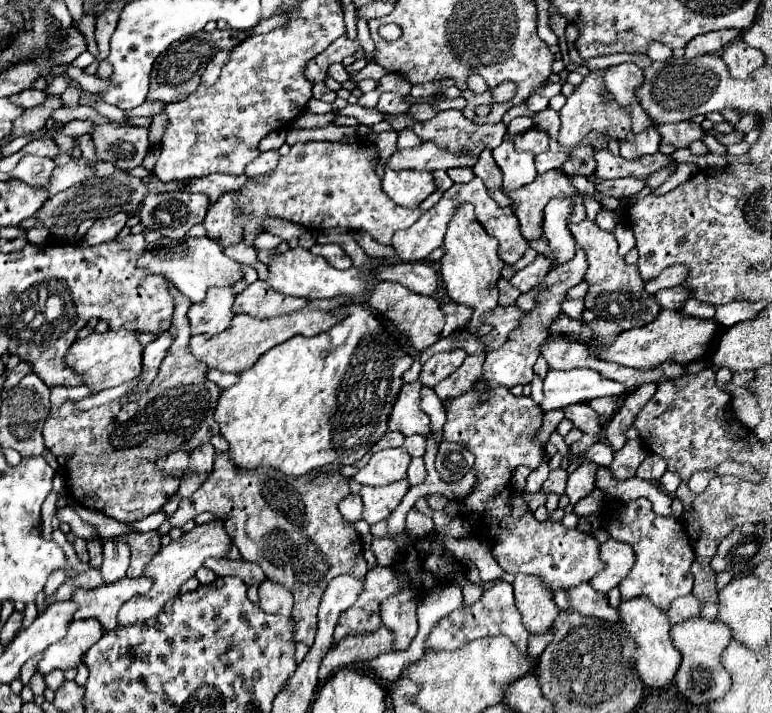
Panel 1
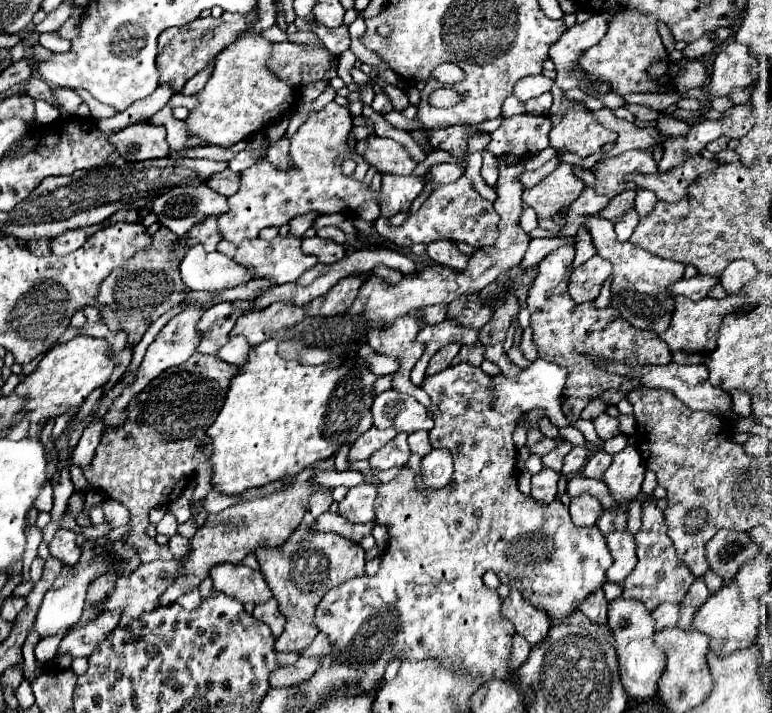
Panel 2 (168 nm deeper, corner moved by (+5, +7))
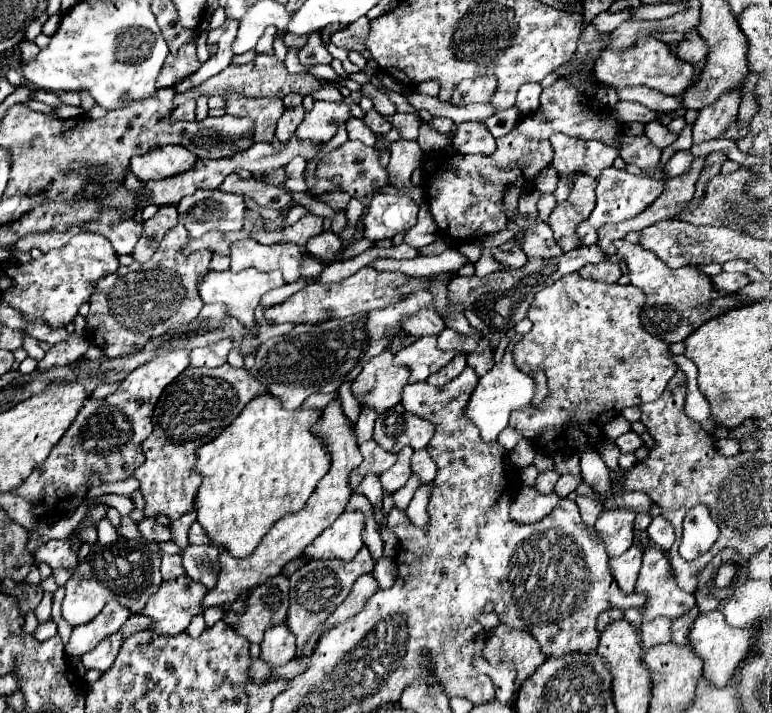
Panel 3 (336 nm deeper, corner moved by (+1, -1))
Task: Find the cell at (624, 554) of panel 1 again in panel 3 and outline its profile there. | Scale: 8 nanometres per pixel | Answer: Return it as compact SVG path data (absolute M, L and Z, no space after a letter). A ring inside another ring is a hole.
M638 546L628 548L622 556L610 560L610 570L614 580L624 592L634 592L634 584L642 566L642 550Z

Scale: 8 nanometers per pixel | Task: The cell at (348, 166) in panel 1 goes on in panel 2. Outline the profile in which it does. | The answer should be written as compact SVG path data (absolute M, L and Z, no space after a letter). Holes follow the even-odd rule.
M330 102L320 112L310 114L310 118L290 138L292 146L288 170L280 170L272 162L260 160L240 172L240 188L230 196L230 210L218 218L222 236L238 244L242 240L258 238L264 228L280 228L298 214L340 212L356 216L366 200L380 200L380 190L374 190L372 186L342 172L340 158L348 152L348 132L352 127L349 105L338 106Z

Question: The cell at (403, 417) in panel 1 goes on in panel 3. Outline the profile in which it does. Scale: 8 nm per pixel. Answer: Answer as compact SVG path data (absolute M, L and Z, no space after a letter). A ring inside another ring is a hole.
M398 404L376 418L372 440L386 452L398 454L404 446L410 446L412 450L426 448L432 436L434 424L410 414L402 404Z

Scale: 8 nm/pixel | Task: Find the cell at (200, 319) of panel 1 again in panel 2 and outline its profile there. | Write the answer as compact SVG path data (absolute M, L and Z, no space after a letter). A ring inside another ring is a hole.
M190 306L190 308L186 308L184 312L180 312L178 316L174 316L174 318L158 332L156 340L148 346L146 356L144 356L144 360L142 360L142 364L140 364L140 368L138 368L136 382L122 392L122 396L110 406L110 410L108 410L106 416L102 418L102 420L104 420L104 428L108 428L110 424L112 424L112 426L122 426L124 420L126 420L126 406L128 406L130 398L132 398L136 392L144 390L144 388L150 384L150 380L154 380L160 372L164 372L164 370L168 370L168 368L172 368L172 366L178 366L178 364L186 362L186 360L196 352L198 342L200 342L200 334L198 334L198 330L196 330L196 324L198 324L198 318L202 318L202 314L204 314L204 310L200 310L198 306Z

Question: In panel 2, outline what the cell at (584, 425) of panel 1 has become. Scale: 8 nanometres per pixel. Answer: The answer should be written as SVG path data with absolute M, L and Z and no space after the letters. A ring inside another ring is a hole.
M600 414L592 422L594 422L594 428L596 428L598 438L602 438L602 440L608 440L608 438L614 438L616 434L620 434L618 420L612 418L612 416L608 416L608 414Z

